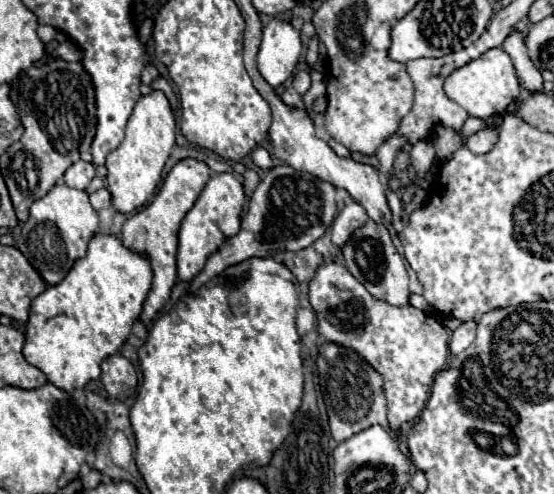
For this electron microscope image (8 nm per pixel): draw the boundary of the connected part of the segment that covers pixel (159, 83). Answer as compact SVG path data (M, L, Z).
M157 76L153 82L151 82L151 88L155 88L155 90L163 90L163 92L167 92L167 96L169 96L169 100L171 100L171 106L173 106L173 110L177 108L177 98L175 98L175 92L173 92L173 88L171 88L171 84L163 78L163 76Z

